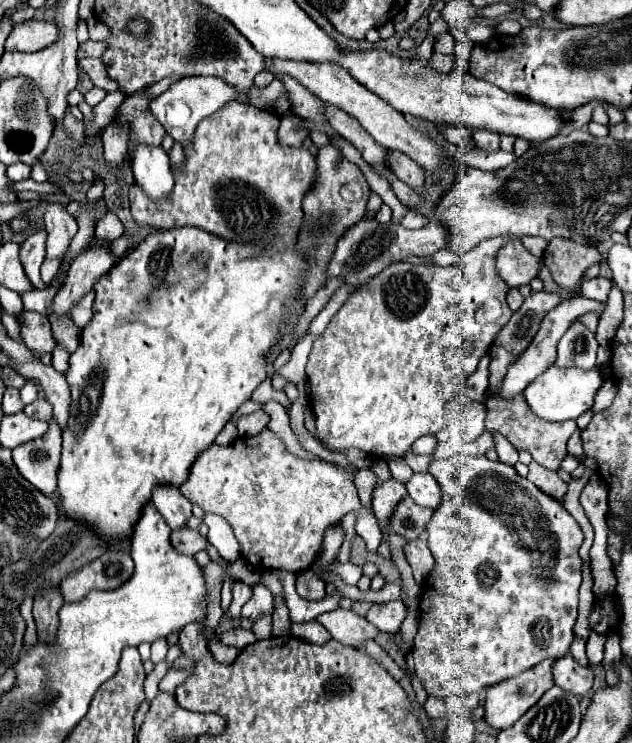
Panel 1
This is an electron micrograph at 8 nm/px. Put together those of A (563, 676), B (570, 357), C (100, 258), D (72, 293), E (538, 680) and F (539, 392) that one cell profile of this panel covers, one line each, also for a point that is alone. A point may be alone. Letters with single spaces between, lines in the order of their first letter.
A
B
C D
E
F

